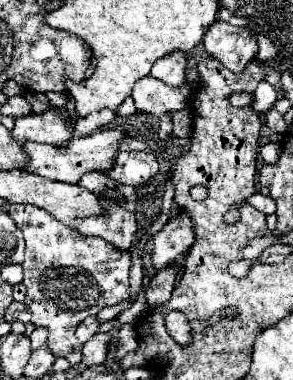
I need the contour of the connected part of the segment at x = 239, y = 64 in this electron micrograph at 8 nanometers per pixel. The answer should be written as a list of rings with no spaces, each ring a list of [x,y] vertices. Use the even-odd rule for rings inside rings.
[[[216,23],[206,31],[202,43],[230,71],[242,71],[258,51],[256,39],[230,39],[230,27],[216,27]]]

